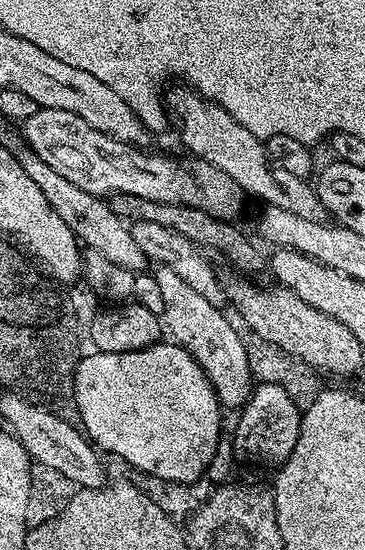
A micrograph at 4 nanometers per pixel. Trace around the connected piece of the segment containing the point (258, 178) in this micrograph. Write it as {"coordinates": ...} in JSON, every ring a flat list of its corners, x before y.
{"coordinates":[[185,85,176,86,165,93,164,104,173,119,174,116,177,119,180,138,195,159,224,170,247,197,255,196,262,200,263,205,280,206,280,210,288,210,299,218,308,218,308,222,327,222,328,213,324,202,320,202,318,189,309,179,301,180,289,170,276,168,266,152,265,143,246,130,228,110,215,101,205,100]]}

